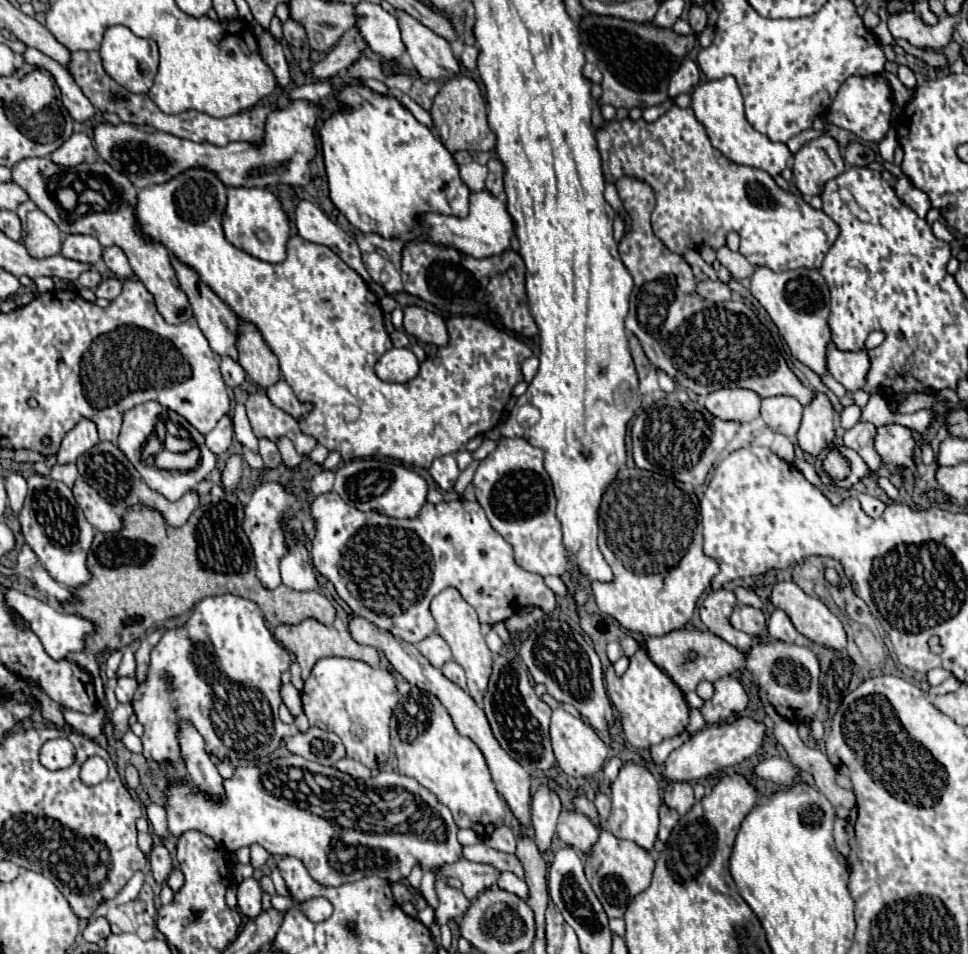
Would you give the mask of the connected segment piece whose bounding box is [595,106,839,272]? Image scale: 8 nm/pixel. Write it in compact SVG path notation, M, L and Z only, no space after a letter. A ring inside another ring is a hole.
M673 106L651 124L643 118L631 120L629 116L623 120L607 120L595 130L595 138L603 158L603 176L607 182L615 182L621 176L637 176L653 186L657 196L657 204L651 214L653 232L669 250L677 254L699 250L701 246L719 250L725 246L727 232L737 232L741 238L741 254L755 266L767 266L775 272L793 268L819 270L827 250L839 236L837 224L823 210L813 210L801 196L781 190L767 172L735 164L713 148L705 126L697 122L691 108L683 110Z

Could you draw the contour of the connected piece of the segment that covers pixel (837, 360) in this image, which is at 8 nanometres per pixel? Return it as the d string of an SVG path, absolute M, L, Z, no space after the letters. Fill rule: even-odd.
M831 348L827 352L827 366L829 374L839 380L847 392L857 392L865 386L865 378L869 372L869 356L865 350L857 352L841 352L837 348Z

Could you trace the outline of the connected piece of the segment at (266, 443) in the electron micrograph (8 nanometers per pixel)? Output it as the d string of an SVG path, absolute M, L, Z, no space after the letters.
M259 438L259 454L261 454L265 466L269 466L269 468L277 468L281 464L281 454L273 440Z

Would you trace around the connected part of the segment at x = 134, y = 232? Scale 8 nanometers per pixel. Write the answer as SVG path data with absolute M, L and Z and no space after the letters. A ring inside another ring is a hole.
M25 158L17 162L13 168L13 180L27 190L29 198L37 204L39 210L43 210L65 234L89 234L95 236L101 246L119 246L129 258L129 264L135 272L135 276L145 284L145 288L155 296L157 308L161 316L169 324L181 324L193 316L187 294L179 288L175 270L171 266L171 254L165 246L147 240L135 220L135 204L137 204L137 192L133 184L121 174L115 172L109 164L83 164L83 190L77 190L77 206L73 210L65 210L57 198L47 190L47 182L55 174L63 174L63 168L53 164L51 158Z

